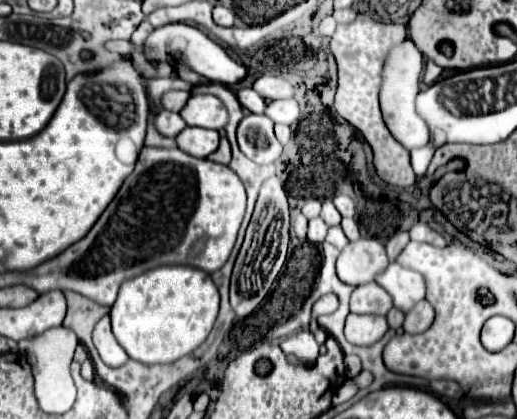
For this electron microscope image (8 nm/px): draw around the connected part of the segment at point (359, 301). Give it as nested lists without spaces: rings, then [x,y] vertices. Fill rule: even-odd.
[[[376,282],[356,286],[350,298],[350,312],[354,314],[388,314],[392,308],[390,294]]]

